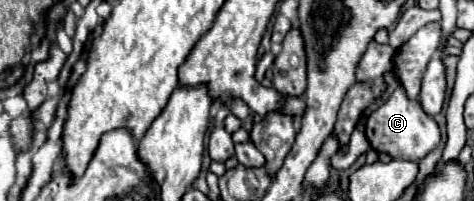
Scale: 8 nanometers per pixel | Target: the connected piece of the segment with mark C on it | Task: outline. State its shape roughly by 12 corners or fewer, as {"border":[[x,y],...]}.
{"border":[[401,87],[369,115],[375,151],[419,163],[439,127]]}

